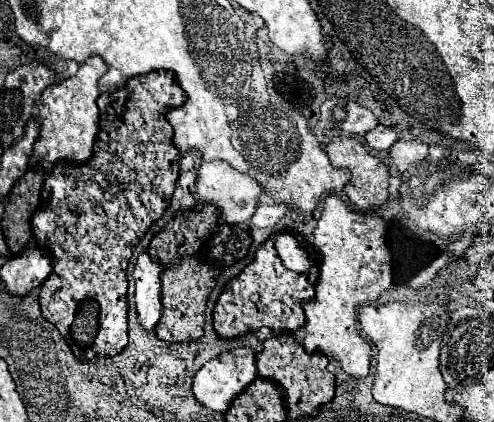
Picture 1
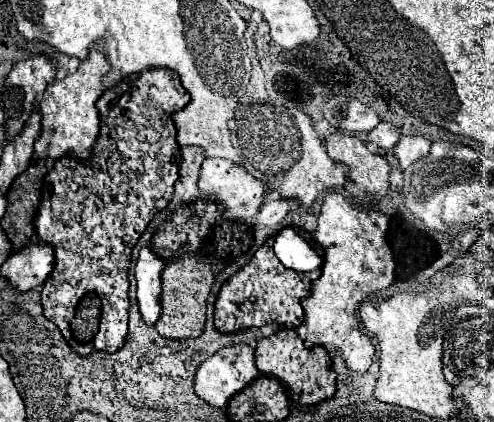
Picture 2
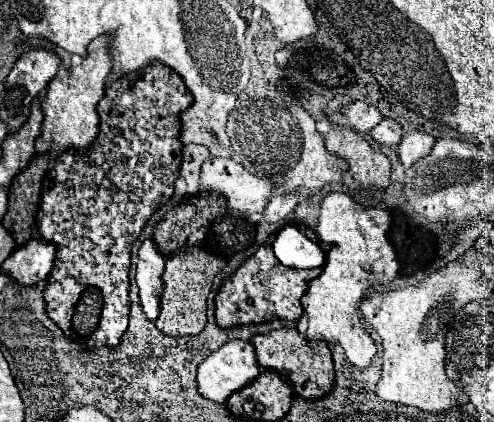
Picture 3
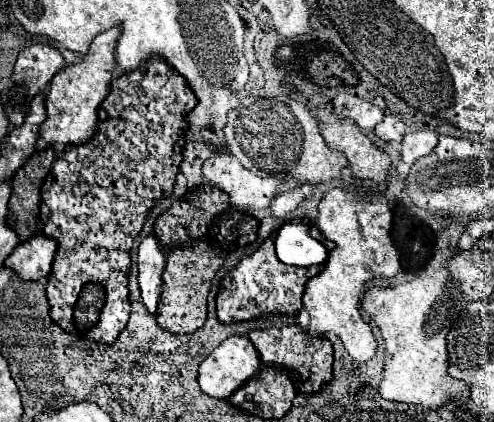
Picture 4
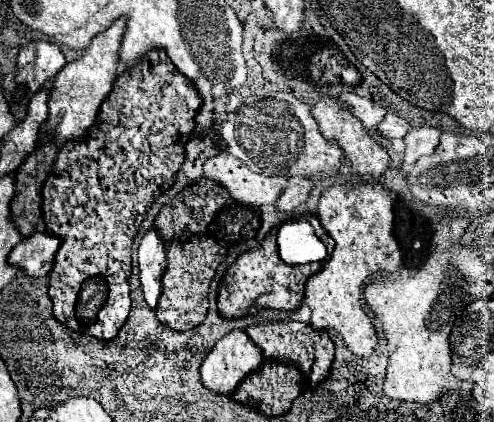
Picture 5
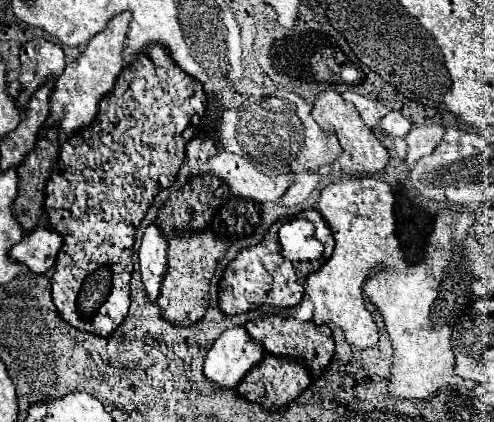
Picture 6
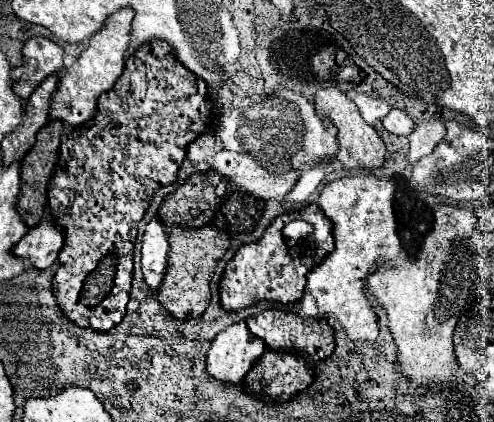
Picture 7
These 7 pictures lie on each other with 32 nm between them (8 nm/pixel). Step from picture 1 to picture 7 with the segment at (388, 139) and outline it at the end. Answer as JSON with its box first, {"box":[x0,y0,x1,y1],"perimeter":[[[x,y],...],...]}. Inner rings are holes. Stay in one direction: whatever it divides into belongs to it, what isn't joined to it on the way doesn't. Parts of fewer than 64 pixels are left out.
{"box":[382,110,414,136],"perimeter":[[[390,110],[390,114],[384,116],[382,126],[384,126],[390,134],[408,136],[408,132],[412,132],[412,128],[414,128],[414,120],[412,120],[406,112],[402,112],[402,110]]]}

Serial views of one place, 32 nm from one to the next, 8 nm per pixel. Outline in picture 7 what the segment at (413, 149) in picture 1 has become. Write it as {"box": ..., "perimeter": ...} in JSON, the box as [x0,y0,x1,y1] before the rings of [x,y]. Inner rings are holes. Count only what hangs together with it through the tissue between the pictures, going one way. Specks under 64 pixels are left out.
{"box":[408,120,446,164],"perimeter":[[[430,120],[430,122],[418,124],[408,136],[408,144],[410,144],[408,162],[414,164],[422,156],[430,154],[436,148],[436,144],[444,138],[444,132],[446,132],[446,126],[442,120]]]}

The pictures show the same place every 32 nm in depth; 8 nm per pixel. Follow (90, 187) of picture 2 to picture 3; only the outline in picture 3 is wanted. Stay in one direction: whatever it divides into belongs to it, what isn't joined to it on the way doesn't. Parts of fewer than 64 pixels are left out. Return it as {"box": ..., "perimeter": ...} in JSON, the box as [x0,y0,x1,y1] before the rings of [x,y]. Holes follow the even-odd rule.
{"box":[36,64,192,350],"perimeter":[[[162,64],[146,66],[118,78],[110,88],[106,88],[104,98],[98,102],[100,132],[94,144],[86,152],[70,150],[60,154],[44,180],[36,222],[42,240],[56,246],[54,268],[46,278],[44,288],[46,314],[70,340],[82,342],[84,350],[96,346],[116,348],[126,332],[130,310],[128,270],[132,242],[140,236],[154,210],[164,206],[174,194],[174,182],[182,162],[178,114],[190,104],[192,94],[178,72]]]}

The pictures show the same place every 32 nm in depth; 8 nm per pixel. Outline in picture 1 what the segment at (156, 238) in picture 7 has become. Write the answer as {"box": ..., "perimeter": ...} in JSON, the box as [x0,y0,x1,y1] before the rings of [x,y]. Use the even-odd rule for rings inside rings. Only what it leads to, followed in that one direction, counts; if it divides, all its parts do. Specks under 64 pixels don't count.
{"box":[134,252,162,332],"perimeter":[[[146,252],[138,258],[134,266],[134,280],[136,280],[136,312],[138,322],[146,332],[152,332],[156,322],[162,316],[162,304],[160,304],[160,274],[162,268],[158,262],[154,262]]]}

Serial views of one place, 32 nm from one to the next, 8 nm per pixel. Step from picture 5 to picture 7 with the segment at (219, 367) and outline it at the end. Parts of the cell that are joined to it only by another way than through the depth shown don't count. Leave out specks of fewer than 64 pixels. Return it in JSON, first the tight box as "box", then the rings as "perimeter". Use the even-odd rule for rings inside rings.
{"box":[206,322,264,382],"perimeter":[[[244,322],[232,324],[214,338],[206,356],[206,372],[220,382],[242,382],[264,350],[262,340],[252,336]]]}

